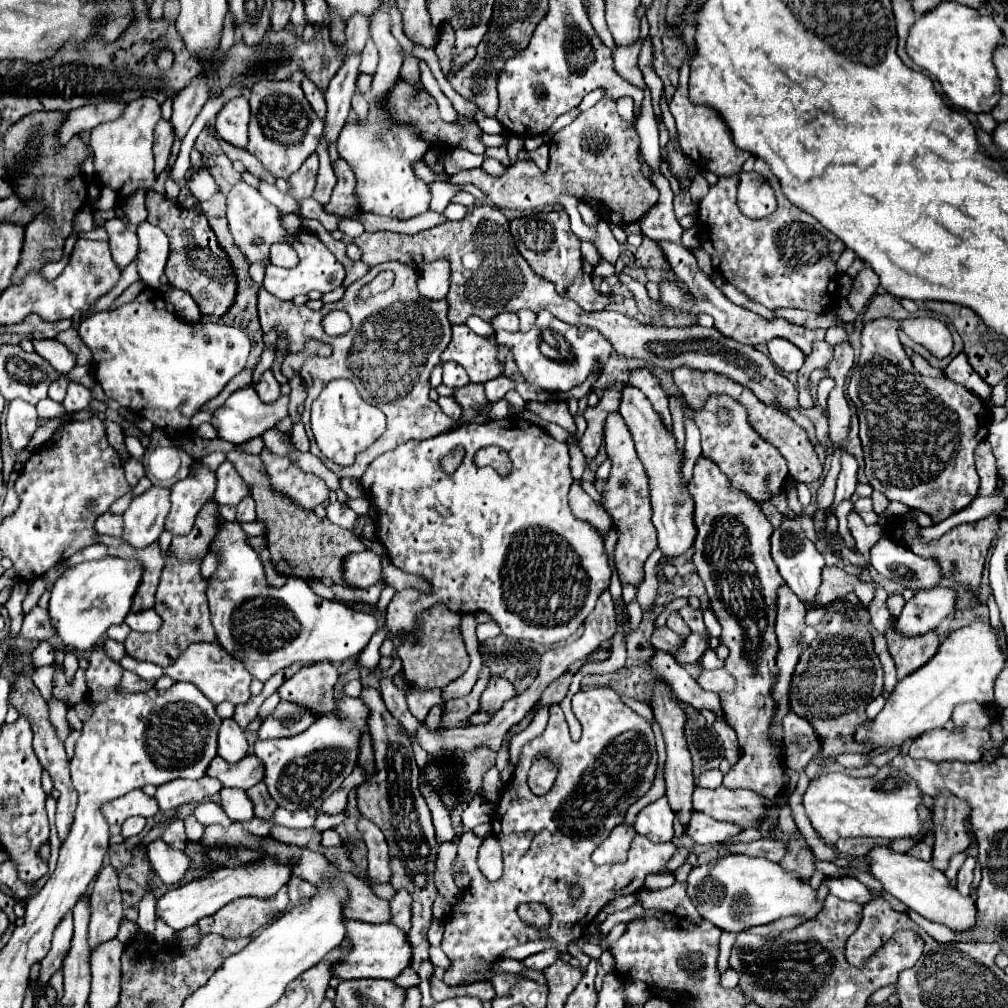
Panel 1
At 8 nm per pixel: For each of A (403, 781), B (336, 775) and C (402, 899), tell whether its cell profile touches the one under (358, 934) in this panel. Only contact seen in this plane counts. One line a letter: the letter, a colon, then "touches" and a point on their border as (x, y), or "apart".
A: touches (411, 947)
B: apart
C: touches (398, 926)

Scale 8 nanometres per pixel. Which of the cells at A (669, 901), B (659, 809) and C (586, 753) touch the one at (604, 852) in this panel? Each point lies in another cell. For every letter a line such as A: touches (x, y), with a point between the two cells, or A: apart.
A: apart
B: touches (635, 828)
C: touches (600, 844)

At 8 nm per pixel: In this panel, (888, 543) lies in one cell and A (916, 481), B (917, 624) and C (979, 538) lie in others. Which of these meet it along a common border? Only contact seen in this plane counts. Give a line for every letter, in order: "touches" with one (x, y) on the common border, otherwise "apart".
A: apart
B: touches (926, 588)
C: touches (927, 558)

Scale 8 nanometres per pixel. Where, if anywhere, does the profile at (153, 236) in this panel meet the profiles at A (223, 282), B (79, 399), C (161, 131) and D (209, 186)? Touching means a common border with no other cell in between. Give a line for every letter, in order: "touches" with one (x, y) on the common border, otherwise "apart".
A: touches (166, 237)
B: apart
C: apart
D: apart

